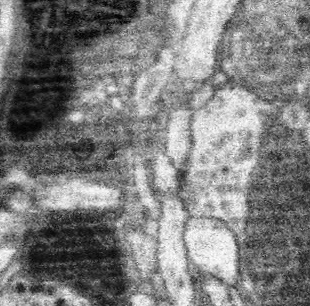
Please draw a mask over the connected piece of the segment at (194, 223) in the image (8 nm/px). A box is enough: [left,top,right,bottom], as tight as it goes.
[182,215,239,286]

